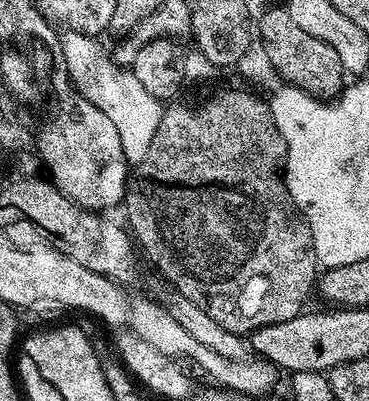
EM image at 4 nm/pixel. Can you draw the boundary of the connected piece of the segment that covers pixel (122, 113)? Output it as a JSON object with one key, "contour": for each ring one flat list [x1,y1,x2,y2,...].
{"contour":[[64,28,59,33,59,42,65,55,65,67,72,86,80,97,105,111,105,115,109,115,109,120,117,127,117,135,121,135,121,148,125,150,128,166,139,165,145,151,149,151,149,143,153,143,153,135,157,135,164,106,156,97,149,95,145,87,141,87,137,75,130,68,122,69,107,54,102,40]]}

